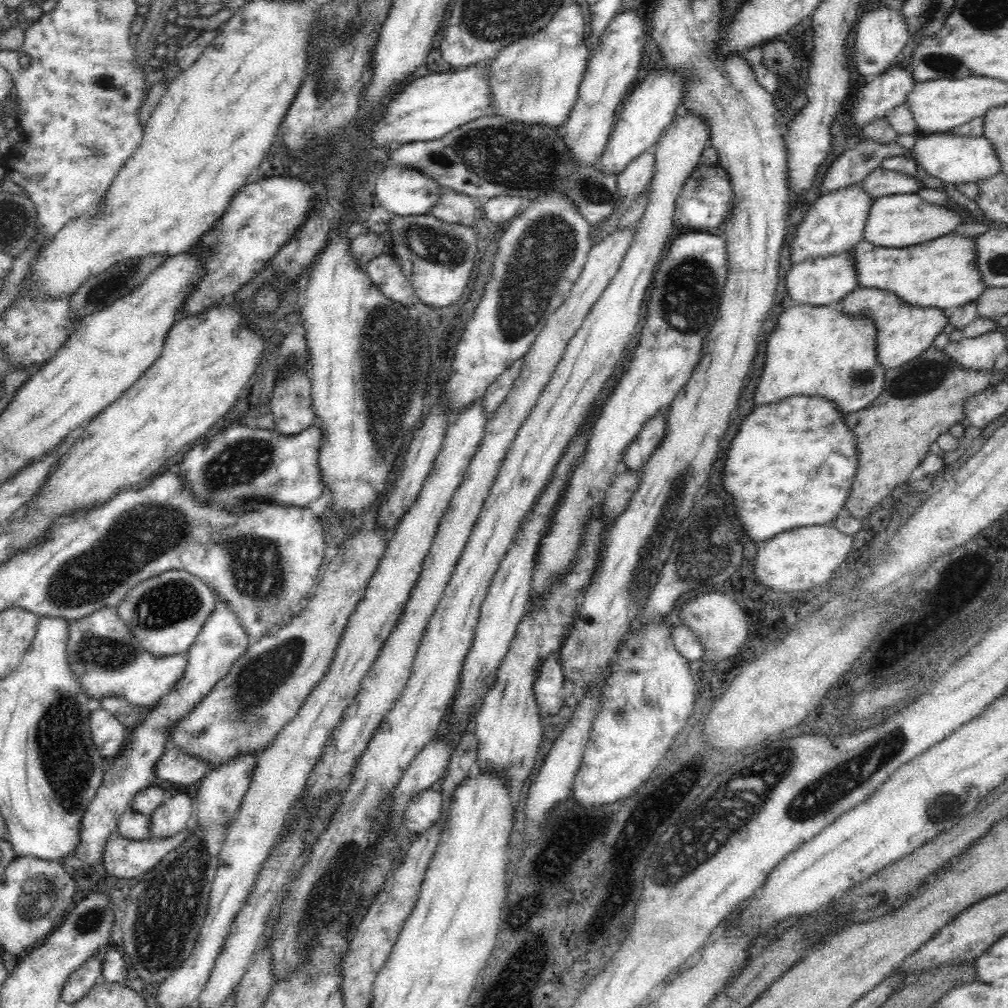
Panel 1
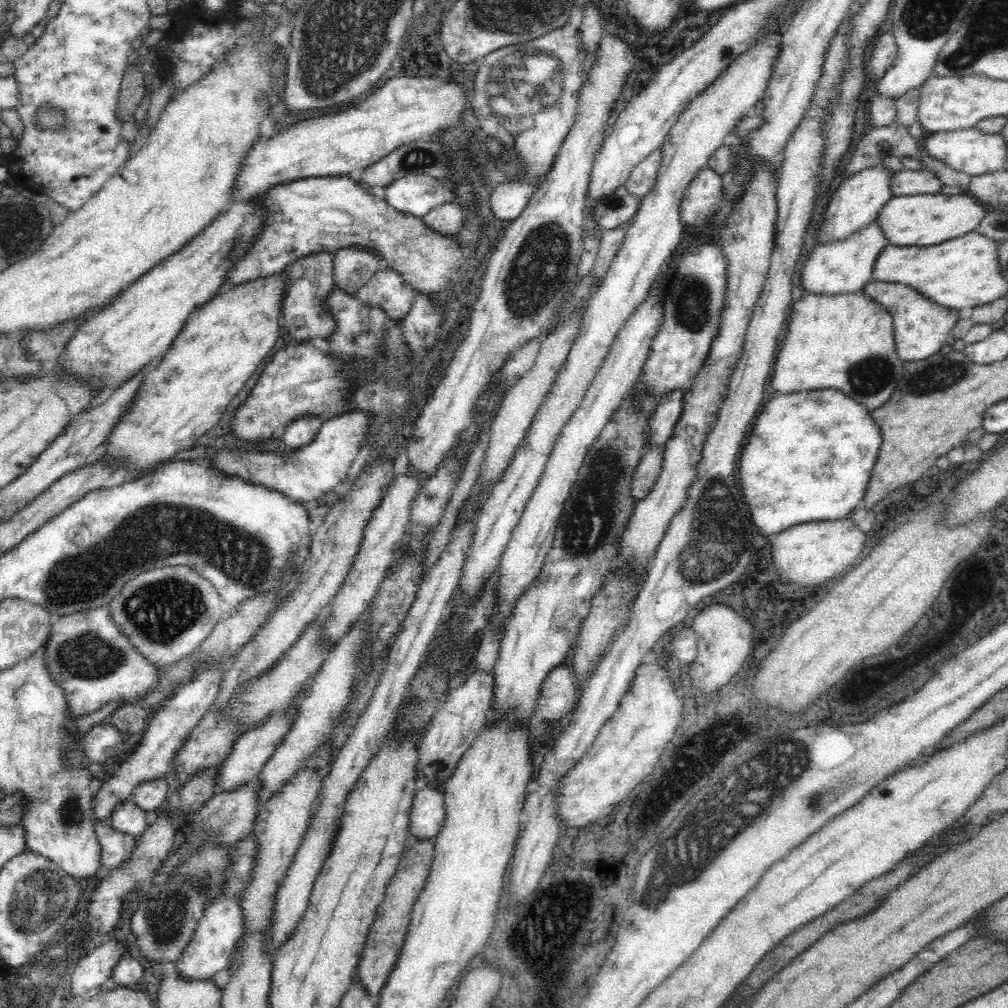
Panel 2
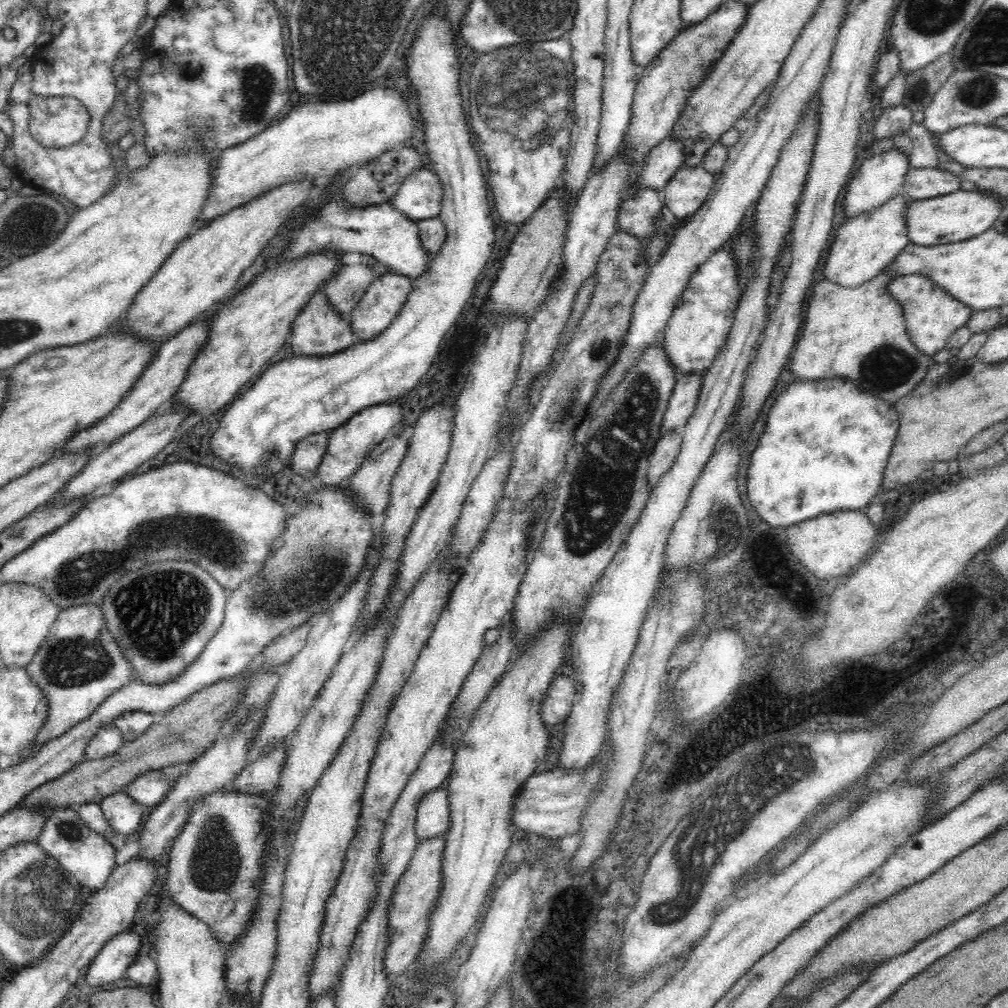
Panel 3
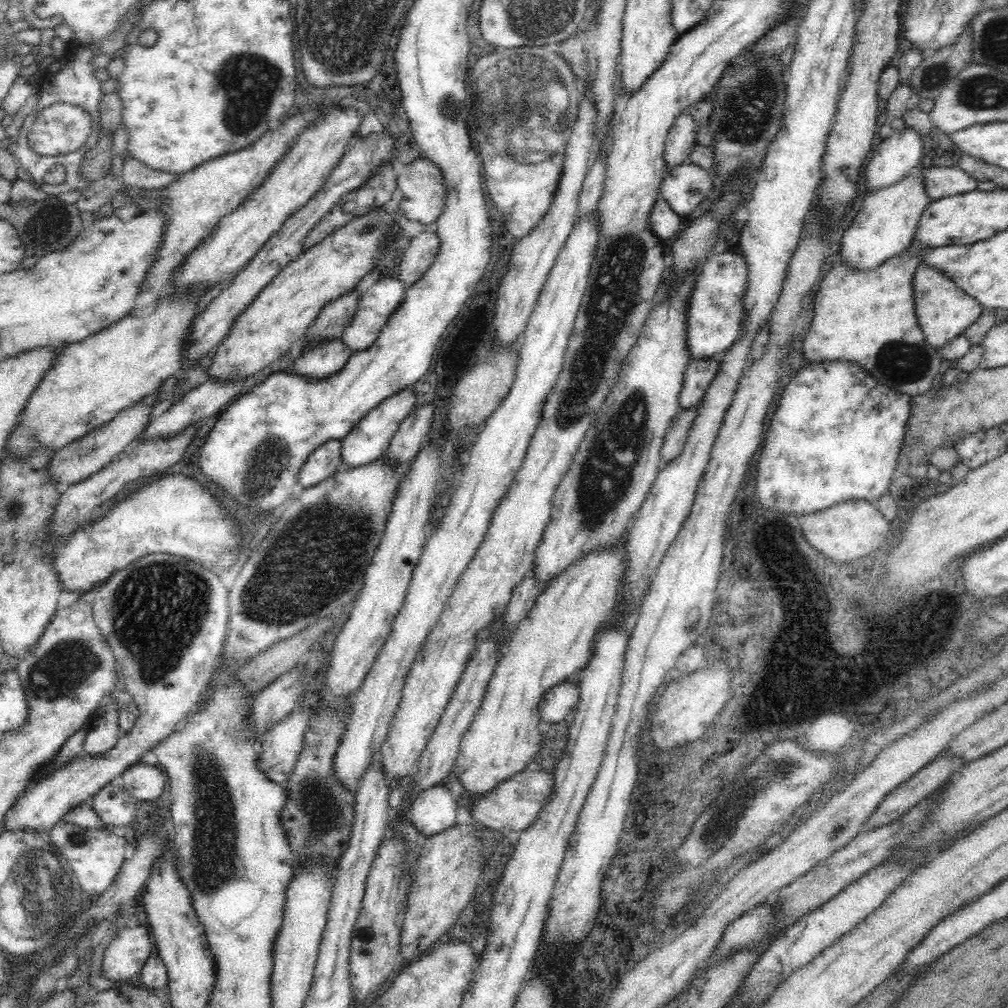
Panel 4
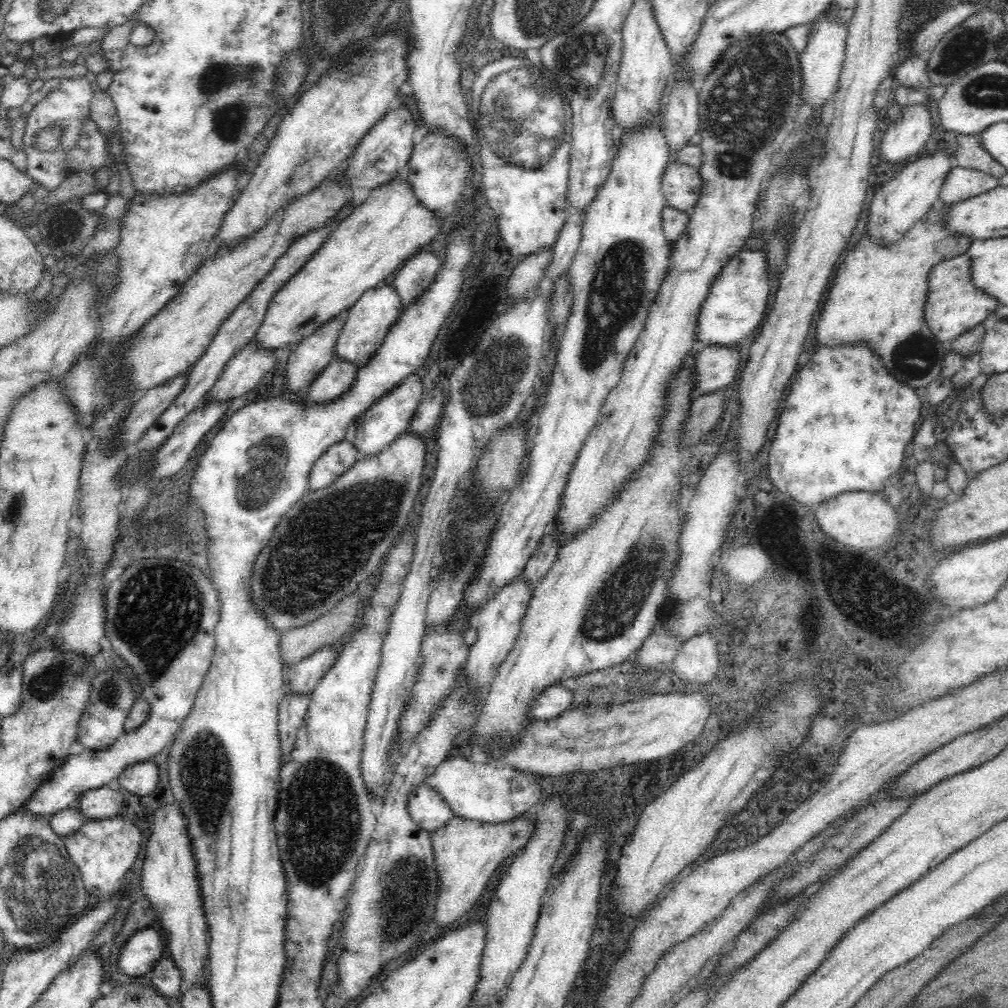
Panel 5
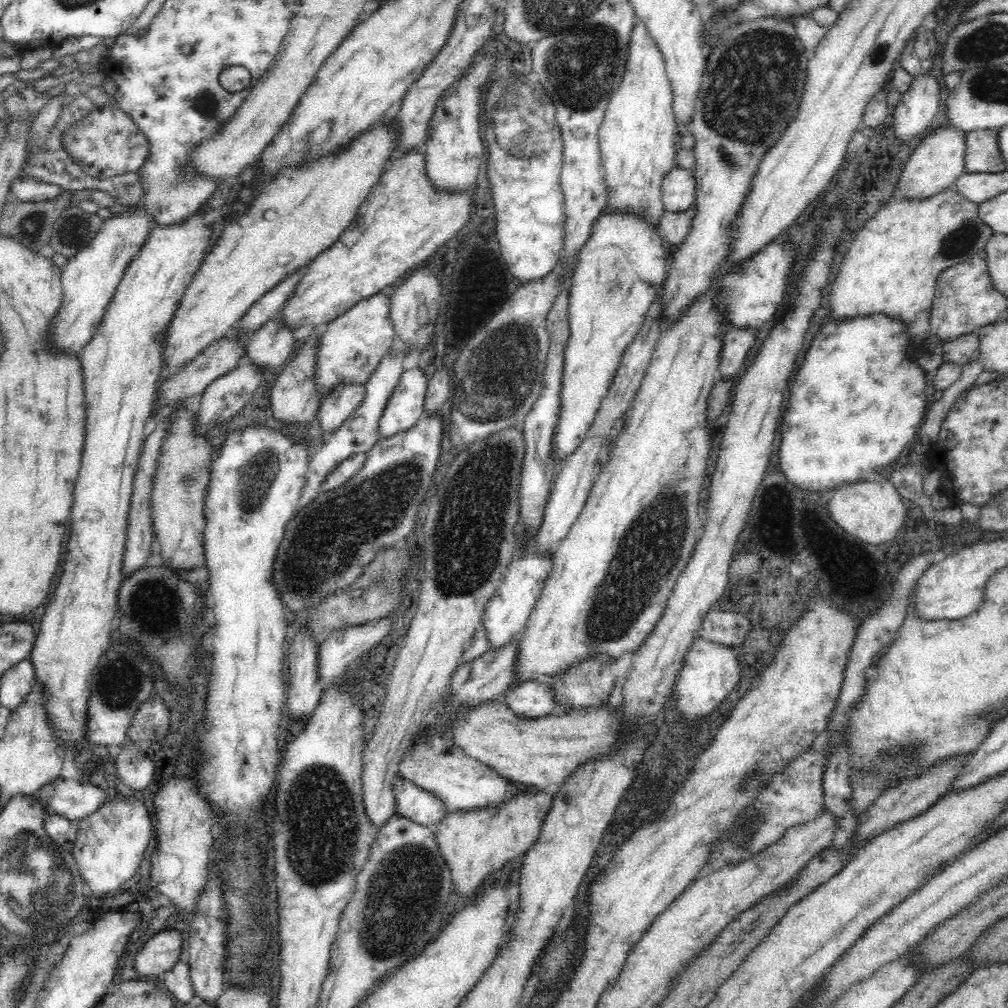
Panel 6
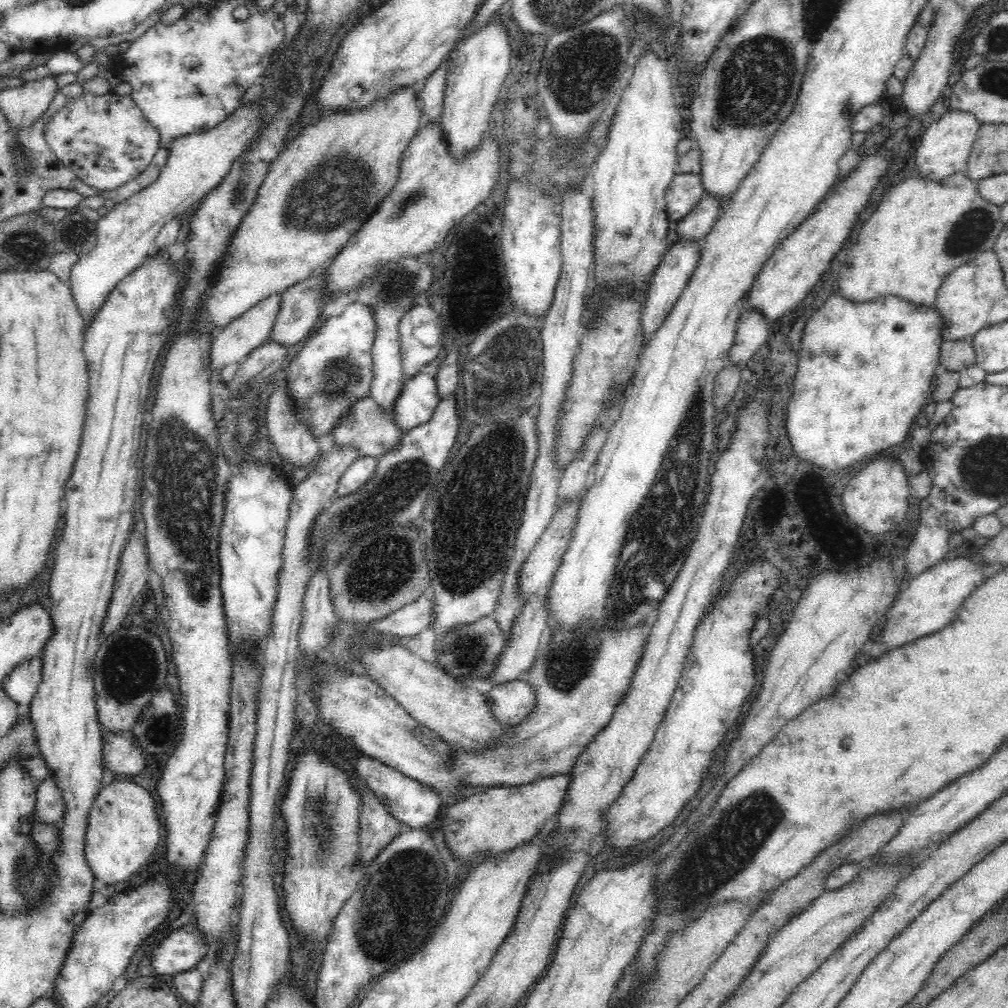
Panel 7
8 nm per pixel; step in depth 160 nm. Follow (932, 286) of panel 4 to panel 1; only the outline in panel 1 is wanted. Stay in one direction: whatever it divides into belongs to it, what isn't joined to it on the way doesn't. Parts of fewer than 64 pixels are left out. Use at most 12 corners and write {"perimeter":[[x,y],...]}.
{"perimeter":[[857,287],[838,311],[875,325],[884,372],[933,345],[942,309],[907,306],[894,294]]}

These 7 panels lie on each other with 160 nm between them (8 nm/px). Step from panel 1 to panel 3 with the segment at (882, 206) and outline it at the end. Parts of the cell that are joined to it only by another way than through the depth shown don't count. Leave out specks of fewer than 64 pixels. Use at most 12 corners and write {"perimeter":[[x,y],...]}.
{"perimeter":[[959,188],[912,200],[908,240],[936,246],[992,229],[1004,202]]}

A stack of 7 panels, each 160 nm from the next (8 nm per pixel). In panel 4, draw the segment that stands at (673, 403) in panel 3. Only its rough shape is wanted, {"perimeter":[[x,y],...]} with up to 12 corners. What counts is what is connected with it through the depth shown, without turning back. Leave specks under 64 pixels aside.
{"perimeter":[[719,356],[692,359],[680,390],[680,410],[700,403]]}

